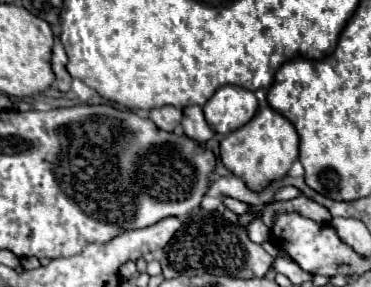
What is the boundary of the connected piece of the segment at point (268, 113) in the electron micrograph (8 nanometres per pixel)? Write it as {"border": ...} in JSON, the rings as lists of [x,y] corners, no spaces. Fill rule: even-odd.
{"border":[[[260,107],[250,123],[228,133],[222,139],[220,157],[234,175],[244,179],[250,189],[258,191],[268,183],[282,179],[290,171],[292,163],[298,159],[298,133],[294,125],[278,111],[272,107]]]}

